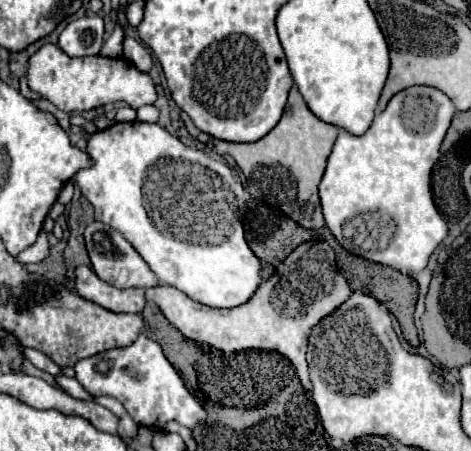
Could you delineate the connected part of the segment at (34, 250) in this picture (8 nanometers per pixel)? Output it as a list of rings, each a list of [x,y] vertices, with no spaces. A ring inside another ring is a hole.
[[[42,230],[40,234],[38,234],[38,240],[30,246],[30,248],[26,248],[24,252],[20,252],[18,256],[16,256],[16,260],[20,262],[20,264],[30,264],[30,262],[40,262],[40,260],[44,260],[48,256],[48,238],[46,238],[46,232]]]

